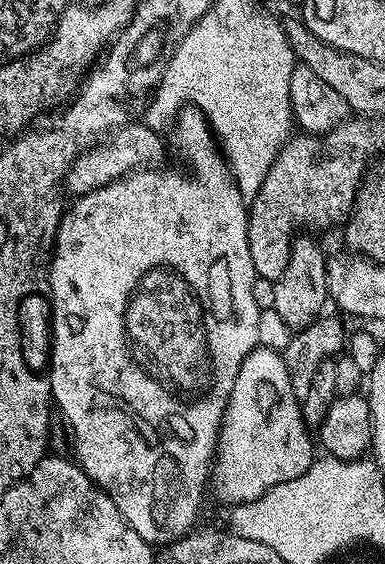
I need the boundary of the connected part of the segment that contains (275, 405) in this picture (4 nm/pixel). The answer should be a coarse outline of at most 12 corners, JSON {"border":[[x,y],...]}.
{"border":[[282,355],[243,360],[217,436],[219,501],[259,500],[315,460]]}

